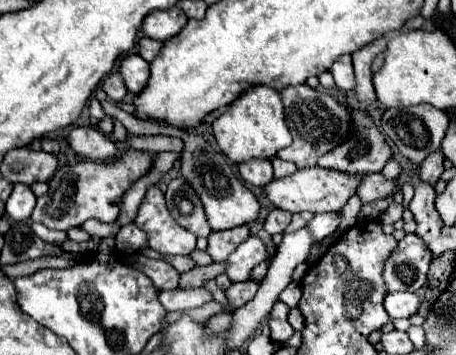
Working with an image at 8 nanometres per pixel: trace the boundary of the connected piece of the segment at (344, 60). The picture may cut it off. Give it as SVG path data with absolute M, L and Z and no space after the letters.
M342 55L334 61L334 65L330 67L330 73L334 75L336 87L342 91L350 91L354 87L354 71L352 71L352 57L350 55Z

